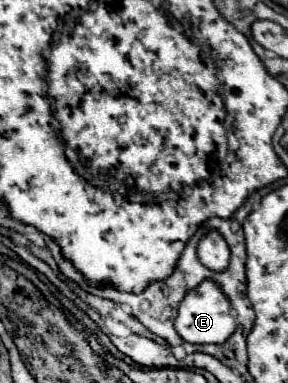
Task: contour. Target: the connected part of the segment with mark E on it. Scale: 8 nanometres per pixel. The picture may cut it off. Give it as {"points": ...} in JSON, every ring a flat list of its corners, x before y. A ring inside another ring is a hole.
{"points":[[203,280,197,288,189,290,179,304,179,314,175,320,175,330,185,342,191,344,223,344,237,328,237,318,233,316,233,308,221,286,213,280]]}

